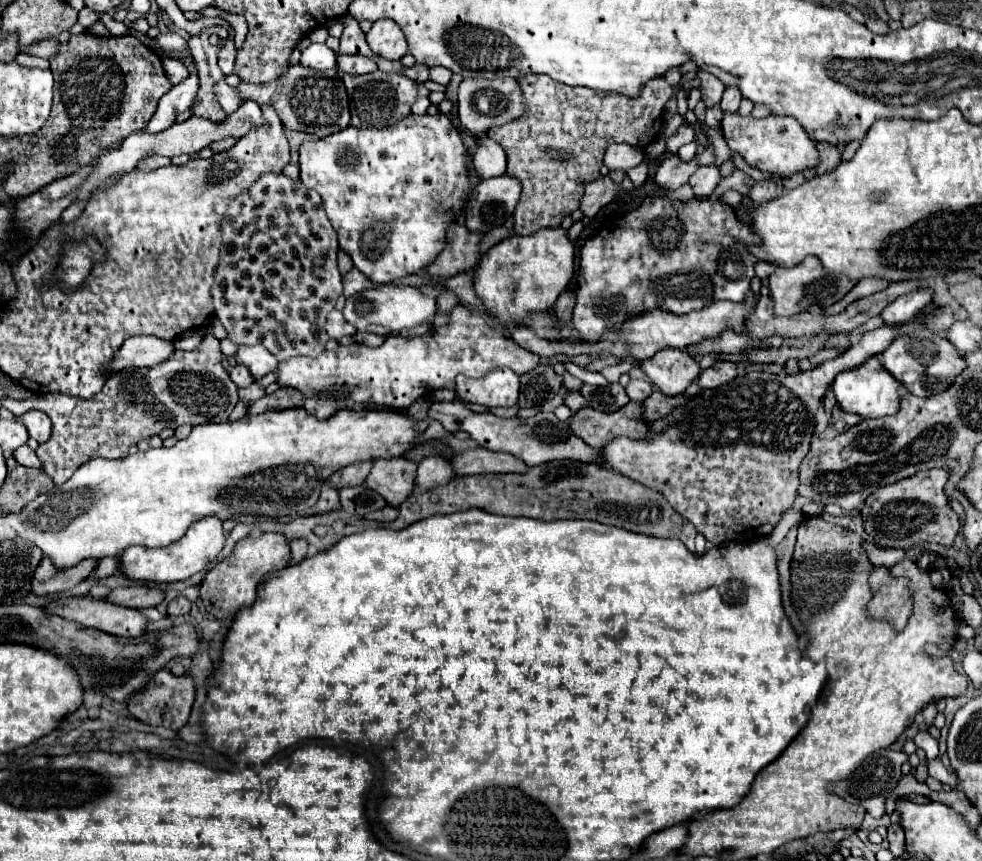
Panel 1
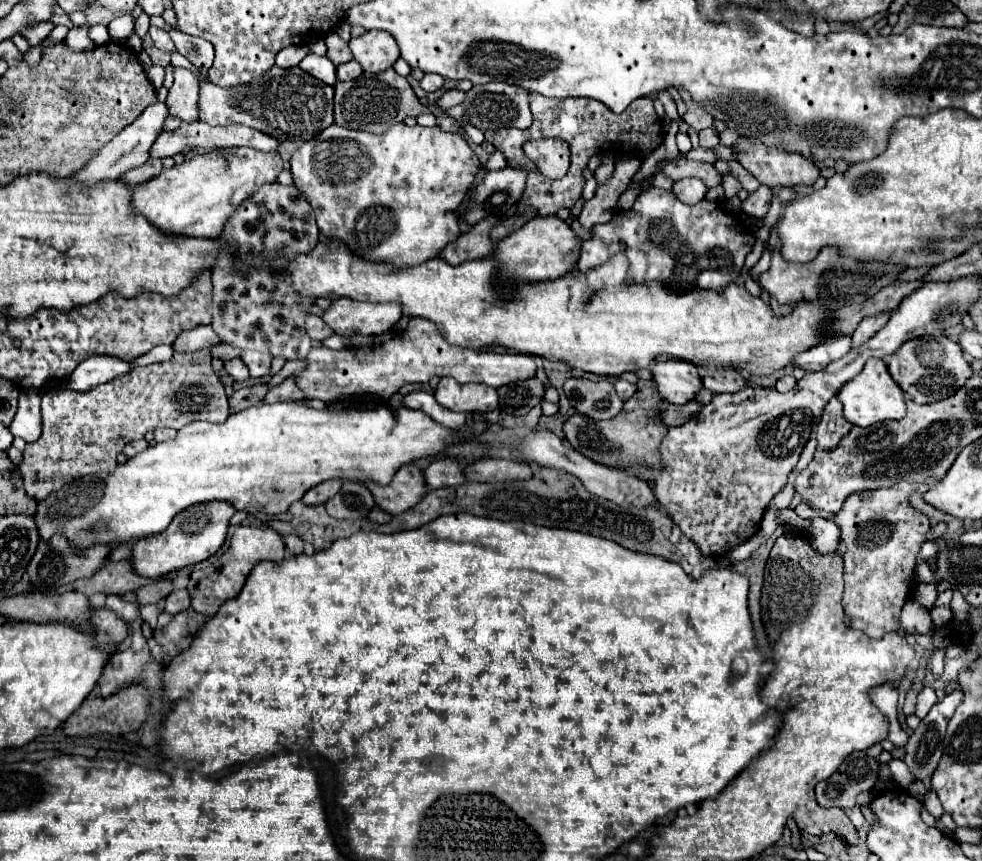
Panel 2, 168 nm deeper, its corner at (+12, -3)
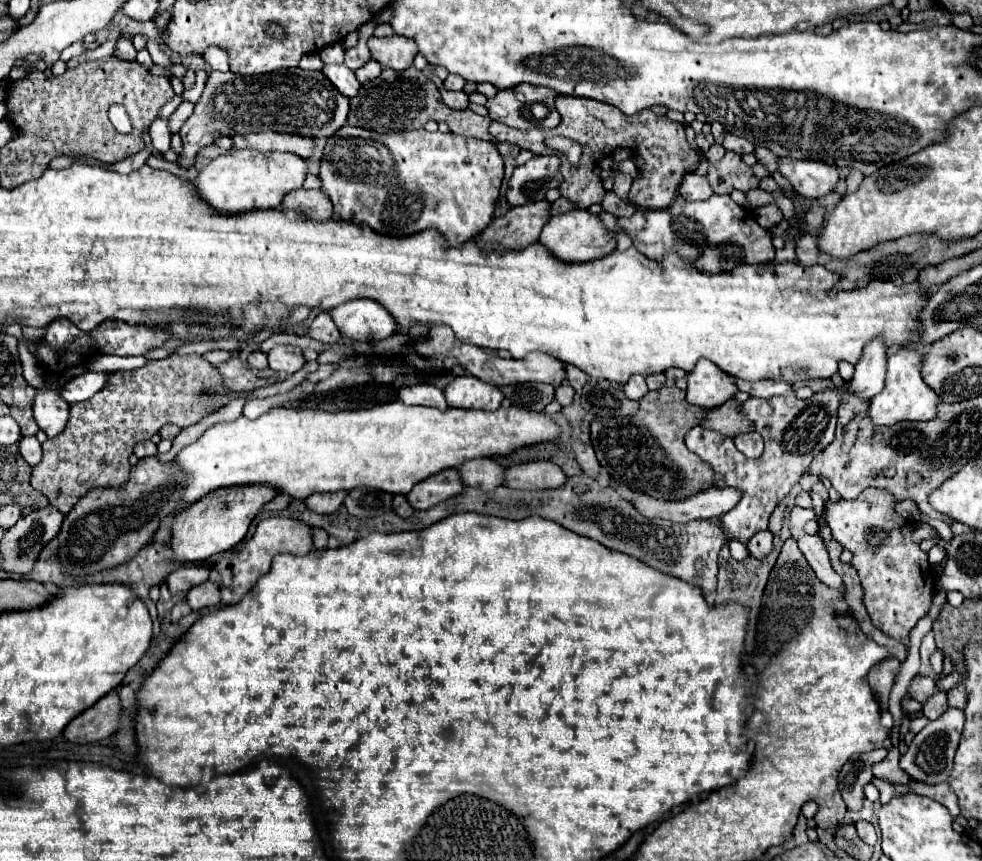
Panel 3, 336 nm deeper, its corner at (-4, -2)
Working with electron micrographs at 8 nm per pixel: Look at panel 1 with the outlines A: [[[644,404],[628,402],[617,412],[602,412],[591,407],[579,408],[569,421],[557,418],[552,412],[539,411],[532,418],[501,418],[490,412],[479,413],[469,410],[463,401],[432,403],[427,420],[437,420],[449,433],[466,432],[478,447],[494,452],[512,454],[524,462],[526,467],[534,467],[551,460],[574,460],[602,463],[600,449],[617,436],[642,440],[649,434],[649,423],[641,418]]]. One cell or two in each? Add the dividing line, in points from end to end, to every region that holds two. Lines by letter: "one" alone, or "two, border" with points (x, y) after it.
A: two, border (569, 421), (569, 429), (585, 443), (598, 450)

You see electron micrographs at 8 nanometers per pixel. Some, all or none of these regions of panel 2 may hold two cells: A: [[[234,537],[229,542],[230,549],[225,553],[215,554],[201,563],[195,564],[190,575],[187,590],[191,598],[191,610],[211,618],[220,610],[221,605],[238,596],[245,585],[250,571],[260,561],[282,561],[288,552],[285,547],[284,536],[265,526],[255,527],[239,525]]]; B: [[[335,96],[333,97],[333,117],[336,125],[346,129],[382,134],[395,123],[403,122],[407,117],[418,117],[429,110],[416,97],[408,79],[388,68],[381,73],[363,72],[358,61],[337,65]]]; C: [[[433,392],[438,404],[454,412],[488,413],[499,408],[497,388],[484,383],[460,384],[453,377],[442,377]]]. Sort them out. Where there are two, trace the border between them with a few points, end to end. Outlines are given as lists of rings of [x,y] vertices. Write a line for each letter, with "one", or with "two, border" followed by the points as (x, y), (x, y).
A: one
B: two, border (363, 72), (349, 80), (339, 81)
C: one

